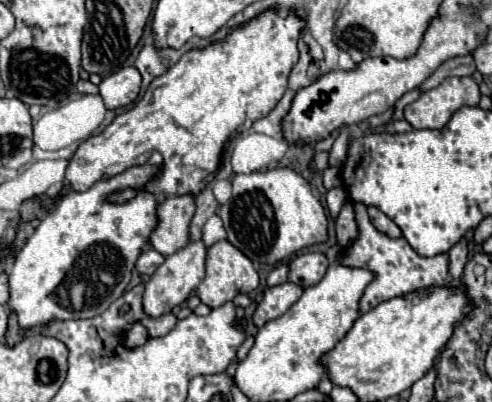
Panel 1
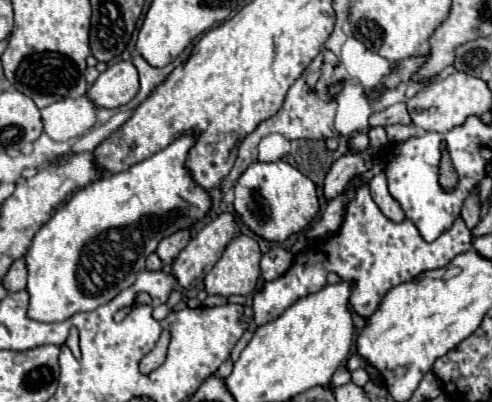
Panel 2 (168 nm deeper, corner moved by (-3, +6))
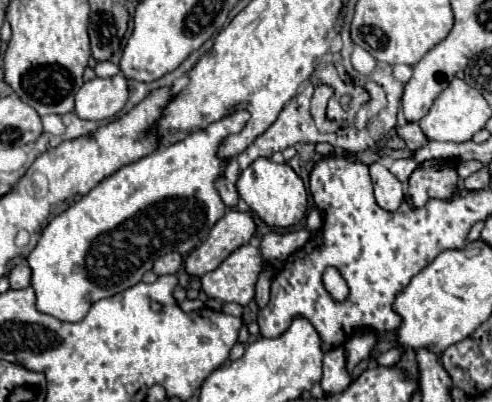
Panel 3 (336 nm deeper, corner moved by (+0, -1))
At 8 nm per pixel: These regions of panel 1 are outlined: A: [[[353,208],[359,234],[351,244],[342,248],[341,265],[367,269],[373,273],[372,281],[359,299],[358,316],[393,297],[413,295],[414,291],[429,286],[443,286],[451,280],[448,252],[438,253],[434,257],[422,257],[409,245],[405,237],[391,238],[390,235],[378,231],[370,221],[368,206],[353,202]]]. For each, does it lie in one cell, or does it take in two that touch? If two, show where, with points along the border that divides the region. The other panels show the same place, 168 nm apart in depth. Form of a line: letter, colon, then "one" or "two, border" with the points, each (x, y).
A: one

